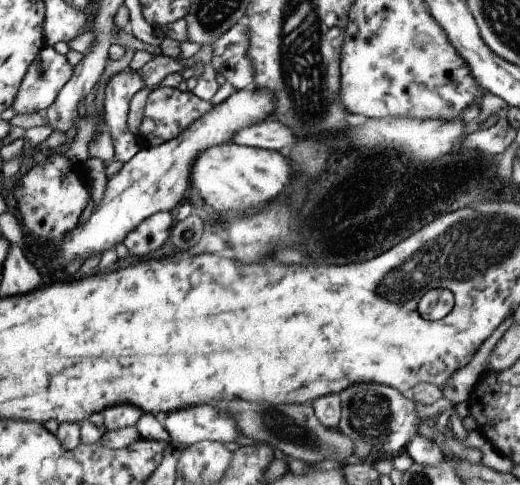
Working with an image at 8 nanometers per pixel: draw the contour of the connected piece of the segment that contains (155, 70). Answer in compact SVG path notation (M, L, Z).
M193 55L189 59L184 59L184 64L174 61L174 59L164 58L164 56L158 56L158 58L151 58L149 62L146 62L139 70L130 72L136 72L137 76L140 76L143 86L149 91L156 88L158 84L167 76L176 73L180 73L184 69L190 68L194 62L198 60L196 55Z

